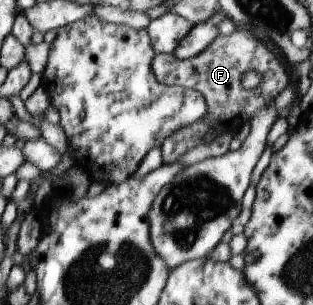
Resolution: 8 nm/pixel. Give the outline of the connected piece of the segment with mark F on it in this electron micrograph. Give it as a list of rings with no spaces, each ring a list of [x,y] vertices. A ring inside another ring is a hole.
[[[236,30],[230,36],[222,36],[220,33],[202,54],[190,60],[176,58],[173,54],[157,54],[152,62],[156,78],[162,84],[181,86],[200,92],[207,104],[206,114],[201,120],[176,130],[162,142],[160,146],[162,162],[164,164],[177,162],[188,149],[191,150],[198,144],[211,143],[217,134],[228,132],[235,135],[237,128],[244,122],[251,122],[254,114],[271,104],[291,80],[292,70],[287,63],[282,62],[282,59],[280,54],[272,52],[249,30]],[[250,70],[262,74],[262,82],[256,88],[246,90],[242,86],[242,76]]]

